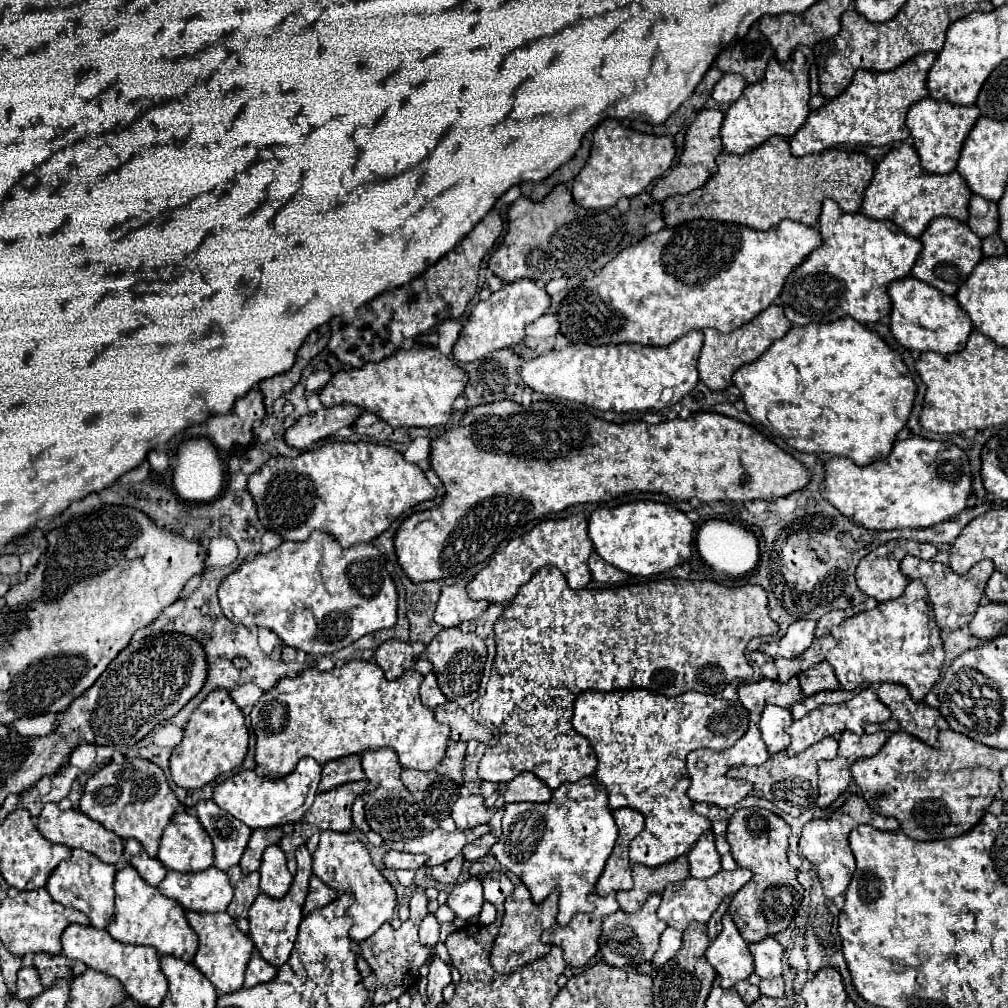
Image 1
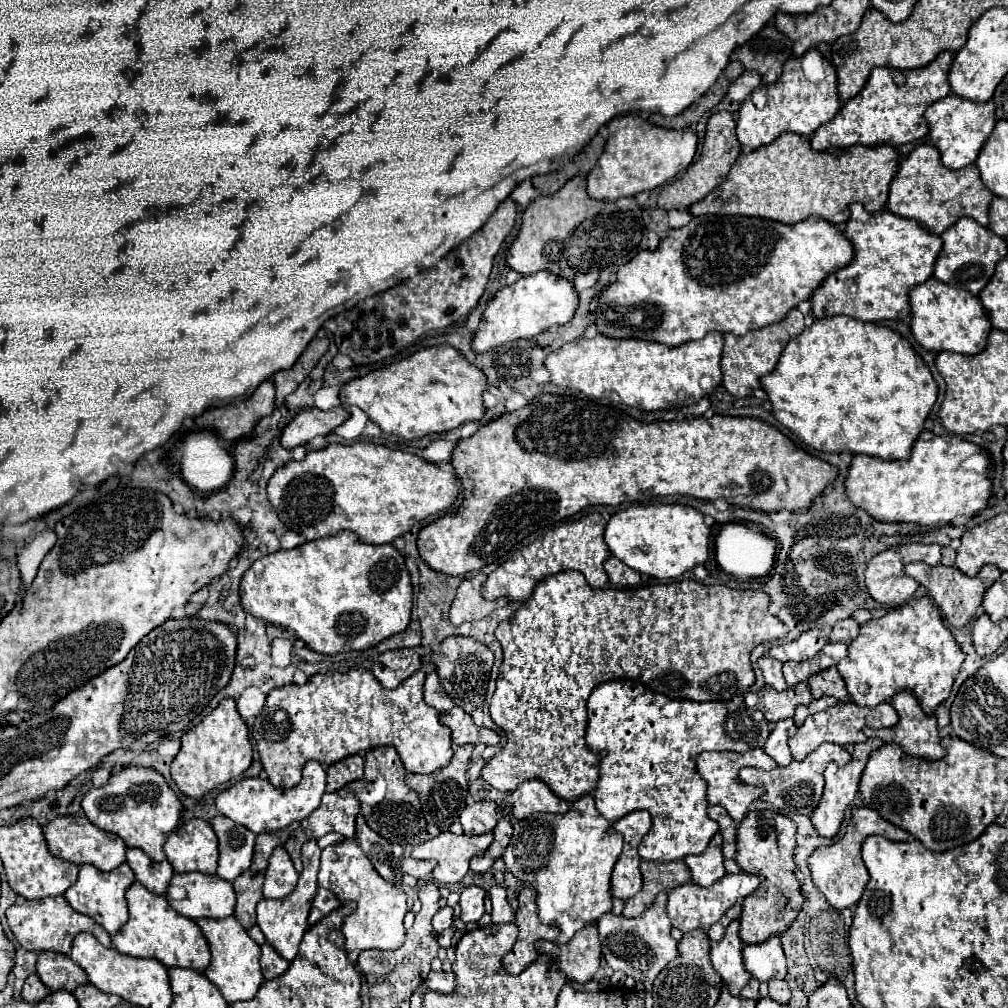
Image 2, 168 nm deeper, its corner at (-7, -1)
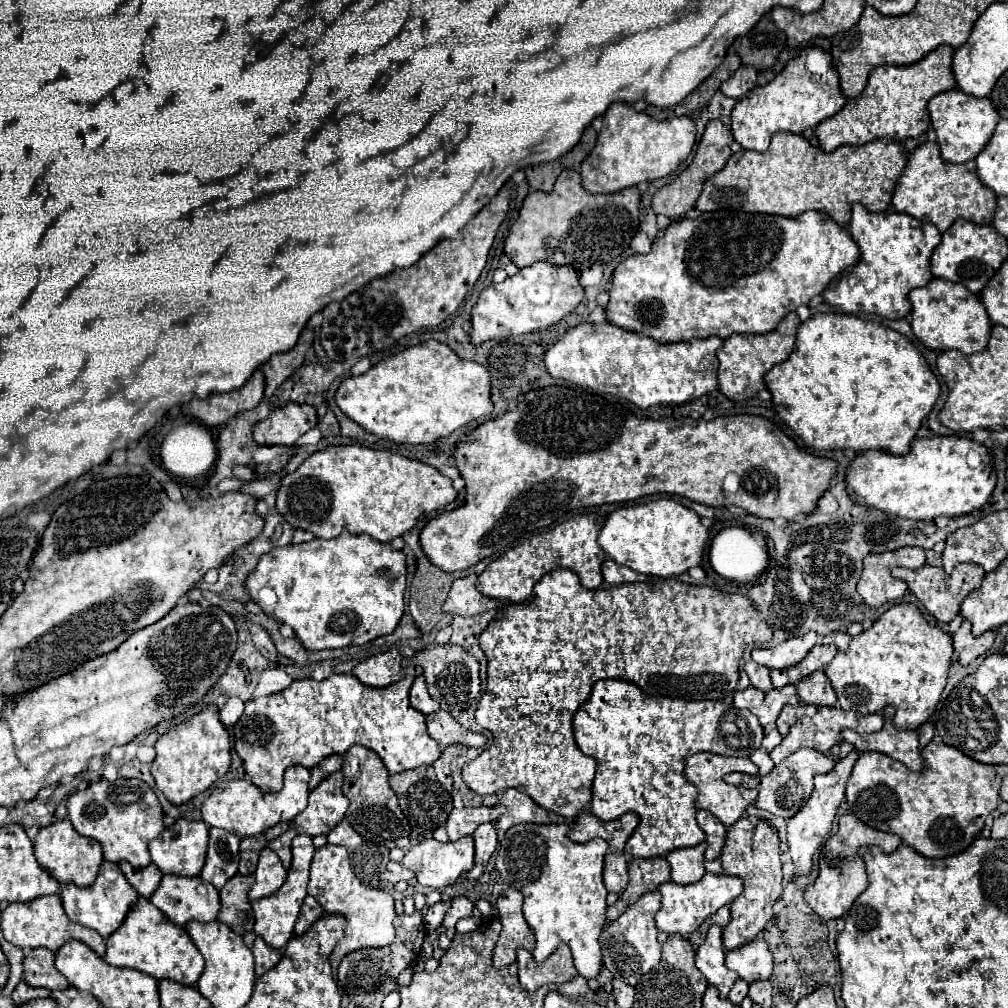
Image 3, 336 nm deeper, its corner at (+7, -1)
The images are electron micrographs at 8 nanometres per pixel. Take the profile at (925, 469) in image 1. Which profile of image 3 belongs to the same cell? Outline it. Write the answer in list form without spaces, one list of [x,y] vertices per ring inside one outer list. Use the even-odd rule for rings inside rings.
[[[948,435],[914,439],[908,455],[866,451],[856,455],[846,473],[848,495],[860,505],[898,517],[932,521],[940,515],[958,517],[980,509],[996,487],[992,453],[972,439]]]

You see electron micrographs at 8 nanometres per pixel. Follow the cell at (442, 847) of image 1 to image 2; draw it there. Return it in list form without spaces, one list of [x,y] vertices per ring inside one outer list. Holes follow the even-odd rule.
[[[450,831],[440,833],[438,837],[414,847],[414,859],[436,859],[436,867],[432,871],[436,881],[442,883],[458,883],[468,873],[468,863],[472,855],[482,855],[492,843],[492,833],[482,835],[454,835]]]

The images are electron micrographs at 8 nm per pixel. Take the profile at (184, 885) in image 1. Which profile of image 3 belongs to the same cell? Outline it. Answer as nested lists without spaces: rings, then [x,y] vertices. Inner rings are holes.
[[[164,875],[156,893],[152,893],[150,901],[176,925],[186,925],[188,921],[214,921],[218,911],[220,911],[220,897],[218,889],[214,885],[208,885],[200,877],[178,877],[178,875]]]

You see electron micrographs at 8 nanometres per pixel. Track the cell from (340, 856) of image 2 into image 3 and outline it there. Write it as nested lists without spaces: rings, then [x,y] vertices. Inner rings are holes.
[[[324,845],[316,849],[312,867],[310,867],[310,883],[308,895],[312,895],[326,913],[340,913],[346,917],[344,939],[336,945],[330,955],[330,961],[340,963],[348,953],[364,947],[386,947],[394,941],[394,897],[388,891],[372,889],[364,885],[352,871],[348,851],[336,845]]]

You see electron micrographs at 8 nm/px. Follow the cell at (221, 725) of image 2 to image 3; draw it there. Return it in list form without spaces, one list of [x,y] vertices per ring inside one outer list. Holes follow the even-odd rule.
[[[214,703],[206,705],[188,721],[174,725],[156,741],[154,749],[156,759],[152,763],[152,777],[156,781],[156,787],[174,805],[182,805],[198,793],[206,791],[230,769],[230,735],[220,723],[218,707]]]

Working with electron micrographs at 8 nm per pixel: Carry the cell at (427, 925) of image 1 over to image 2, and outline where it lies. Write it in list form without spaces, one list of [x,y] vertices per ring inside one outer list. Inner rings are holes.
[[[442,907],[434,917],[432,917],[432,927],[440,935],[442,931],[450,929],[452,925],[452,907]]]

